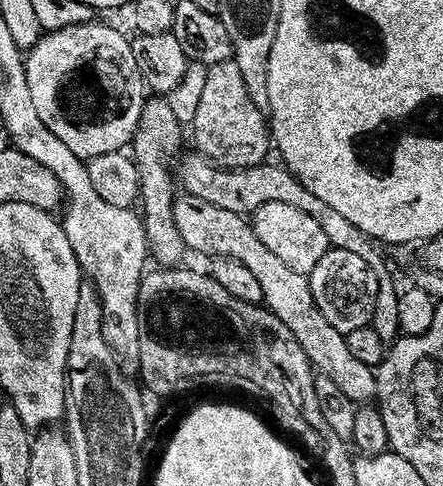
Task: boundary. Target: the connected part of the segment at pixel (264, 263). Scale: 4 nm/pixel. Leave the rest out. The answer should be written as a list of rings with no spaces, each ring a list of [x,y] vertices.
[[[181,195],[174,203],[174,223],[190,252],[209,255],[211,259],[233,258],[256,277],[264,293],[264,304],[297,338],[312,366],[334,380],[339,391],[354,403],[369,403],[375,399],[375,371],[354,357],[347,338],[325,319],[312,295],[308,276],[290,269],[274,256],[270,244],[263,243],[254,226],[244,217],[227,209],[220,209],[192,195]]]

